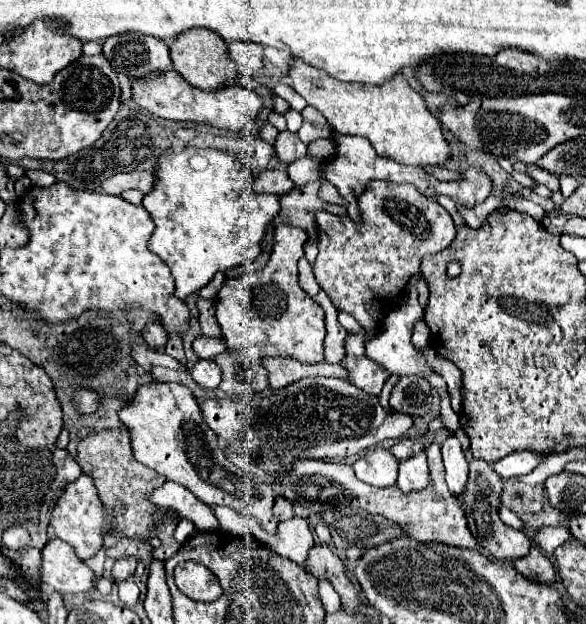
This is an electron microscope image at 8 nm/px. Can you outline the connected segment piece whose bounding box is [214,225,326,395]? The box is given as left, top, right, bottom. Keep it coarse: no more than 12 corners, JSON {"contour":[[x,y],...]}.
{"contour":[[280,225],[262,271],[226,279],[220,391],[232,363],[322,363],[324,311],[298,283],[308,235]]}

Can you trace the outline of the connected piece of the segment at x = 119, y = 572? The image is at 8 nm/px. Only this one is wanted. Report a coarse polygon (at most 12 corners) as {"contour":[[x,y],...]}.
{"contour":[[136,557],[116,559],[112,579],[126,581],[136,571]]}

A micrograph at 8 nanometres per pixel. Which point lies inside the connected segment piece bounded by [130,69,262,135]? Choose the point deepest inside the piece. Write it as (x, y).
(168, 95)

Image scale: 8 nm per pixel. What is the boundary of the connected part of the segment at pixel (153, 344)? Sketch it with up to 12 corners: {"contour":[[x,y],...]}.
{"contour":[[158,321],[142,331],[144,341],[154,351],[162,349],[168,333]]}

